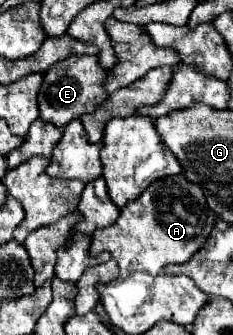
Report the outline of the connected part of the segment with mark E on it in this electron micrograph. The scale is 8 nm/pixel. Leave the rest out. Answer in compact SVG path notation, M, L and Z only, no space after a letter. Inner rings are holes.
M71 55L69 59L63 59L49 67L49 71L43 75L43 83L37 95L39 103L39 119L45 123L51 123L55 127L65 127L75 117L81 117L83 113L95 111L105 99L107 93L103 89L103 79L107 77L107 71L99 67L95 55Z

